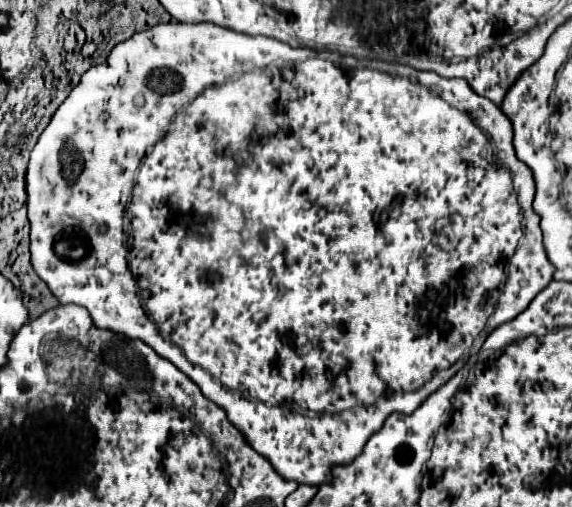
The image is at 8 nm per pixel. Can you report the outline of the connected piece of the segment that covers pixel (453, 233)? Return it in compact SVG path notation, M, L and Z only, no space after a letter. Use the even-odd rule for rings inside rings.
M209 22L157 24L117 44L101 64L91 66L81 76L81 82L71 90L67 100L57 108L49 126L43 130L39 142L31 150L27 168L29 249L33 270L61 304L73 302L77 306L85 306L97 328L109 328L113 332L127 334L129 338L141 338L159 356L171 360L201 388L207 398L211 398L227 412L229 420L239 430L243 430L247 442L259 454L269 458L273 468L285 480L297 480L299 484L323 484L331 482L331 470L335 466L345 466L361 454L365 442L381 430L389 414L411 414L417 410L431 392L443 386L465 364L467 358L461 356L471 348L471 344L477 348L491 330L519 316L529 306L529 302L553 280L555 268L547 258L539 218L531 208L533 194L533 172L515 156L513 150L511 121L503 118L501 110L493 102L475 94L465 80L445 80L439 74L417 72L415 68L403 64L355 60L331 52L315 52L311 48L291 48L289 44L283 44L269 36L247 36ZM137 94L145 98L143 106L135 106L133 98ZM149 124L169 124L169 130L165 132L165 138L161 138L161 142L157 142L157 146L145 154L145 146L157 138L157 134L153 134L153 126ZM129 198L131 228L124 234L123 216ZM65 234L67 242L71 242L71 248L65 252L55 252L57 238L63 238ZM125 238L127 246L131 240L129 260L125 256Z

